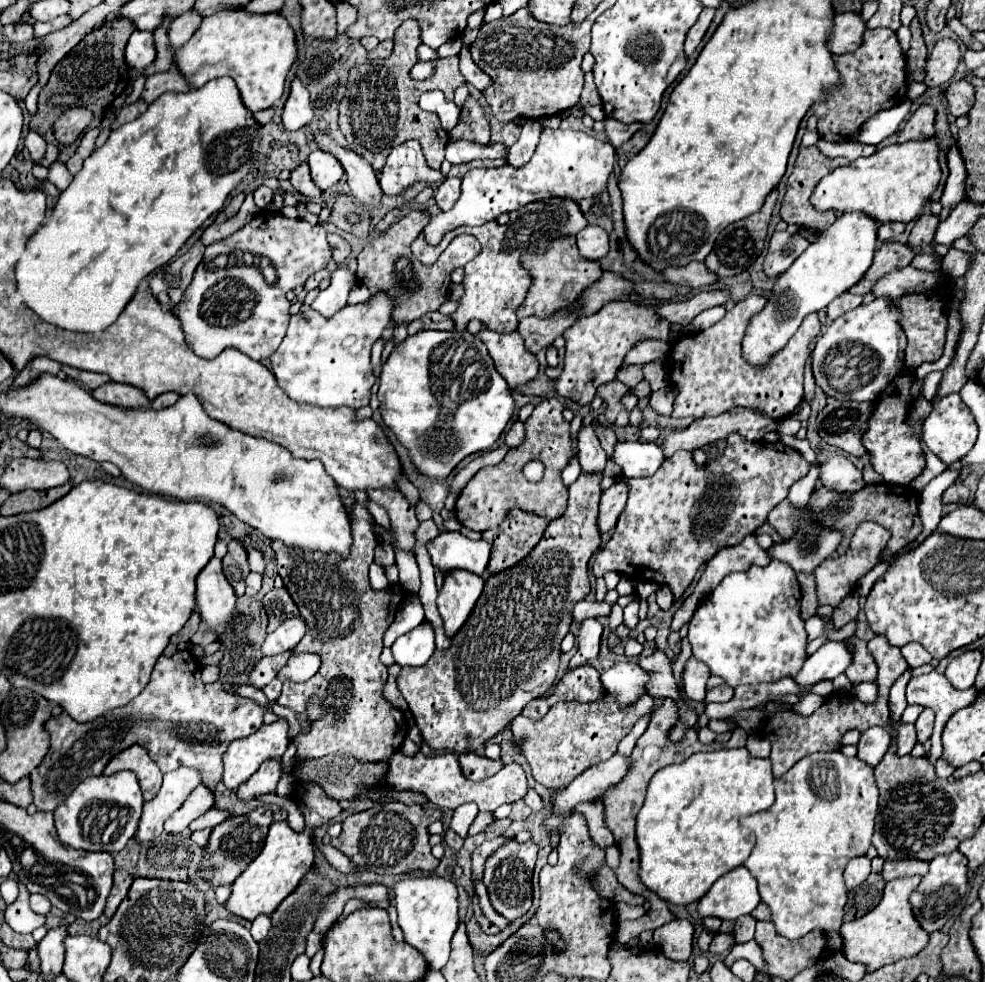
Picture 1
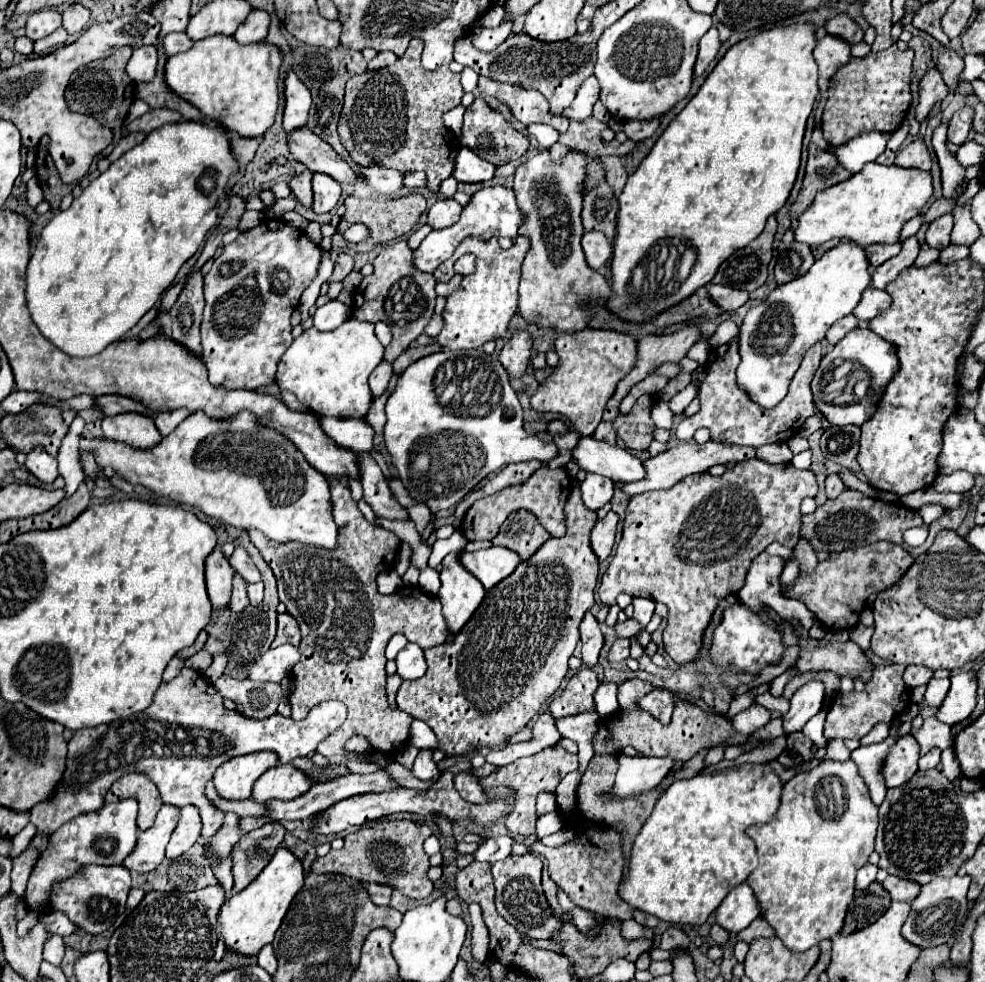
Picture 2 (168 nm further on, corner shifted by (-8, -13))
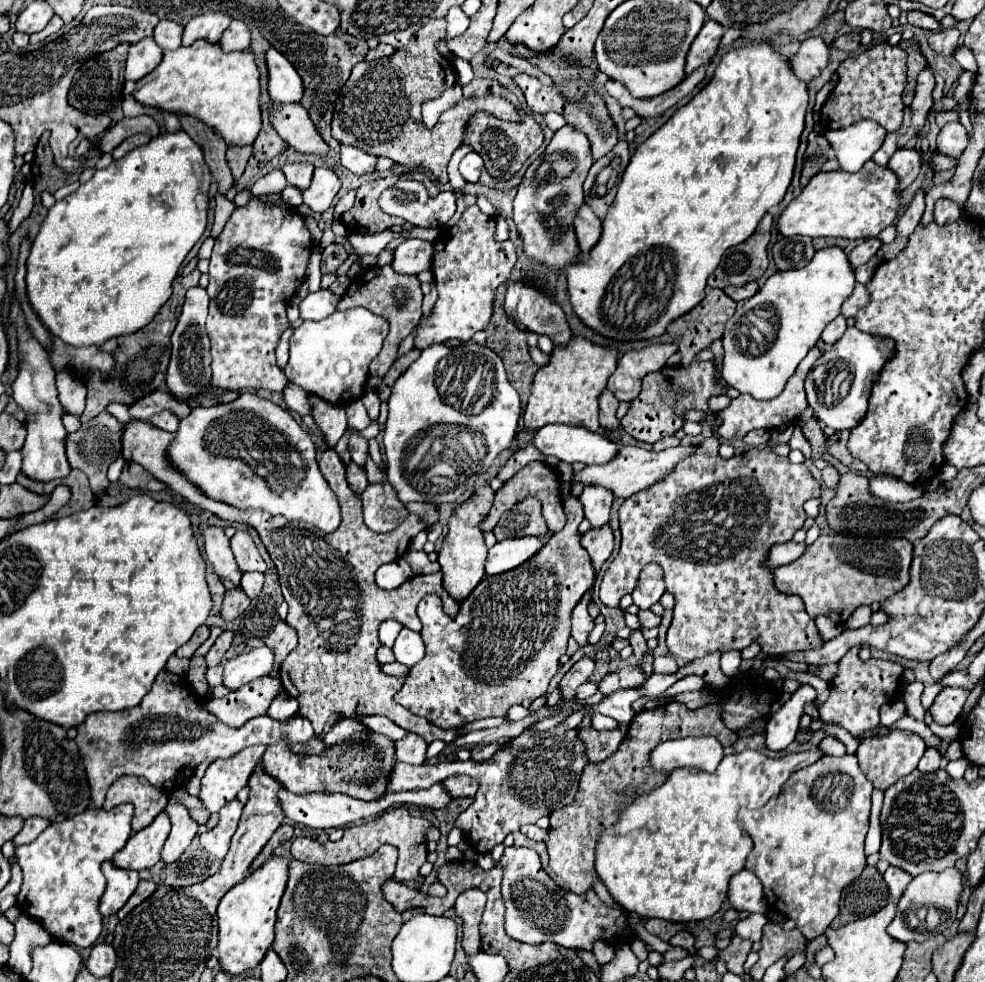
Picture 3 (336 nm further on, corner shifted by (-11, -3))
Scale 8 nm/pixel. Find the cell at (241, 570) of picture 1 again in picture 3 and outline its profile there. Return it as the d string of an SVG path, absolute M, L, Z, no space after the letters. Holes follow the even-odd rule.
M235 587L235 589L229 589L225 593L225 599L223 599L223 607L221 607L221 615L223 619L231 621L235 619L237 615L241 615L247 607L249 607L251 599L245 595L245 591L241 587Z

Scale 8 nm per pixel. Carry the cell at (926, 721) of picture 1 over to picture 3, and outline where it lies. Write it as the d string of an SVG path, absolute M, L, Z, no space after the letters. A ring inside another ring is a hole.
M927 747L925 755L919 761L919 769L925 771L925 773L929 773L929 771L939 769L939 763L941 763L941 753L935 747Z

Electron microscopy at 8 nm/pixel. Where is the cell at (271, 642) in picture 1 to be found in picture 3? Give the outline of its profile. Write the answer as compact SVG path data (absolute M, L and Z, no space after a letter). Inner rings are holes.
M267 645L251 649L229 659L223 669L223 685L233 691L253 679L269 675L275 669L275 651Z

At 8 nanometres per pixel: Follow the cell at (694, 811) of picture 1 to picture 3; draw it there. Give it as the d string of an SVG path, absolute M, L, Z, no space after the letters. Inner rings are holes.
M811 749L805 753L773 759L759 751L741 751L724 756L715 773L705 773L701 769L695 773L687 767L675 769L661 787L633 801L621 819L601 833L595 861L597 875L615 897L615 901L625 911L635 911L639 917L657 917L675 923L713 917L727 897L729 879L745 869L745 861L753 849L753 841L739 823L739 809L763 807L771 797L779 795L791 773L815 763L821 755L821 749Z

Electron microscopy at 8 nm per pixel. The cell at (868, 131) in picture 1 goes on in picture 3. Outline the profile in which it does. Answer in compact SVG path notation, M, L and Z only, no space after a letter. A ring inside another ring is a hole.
M859 121L845 129L825 131L825 139L831 143L837 161L843 171L857 171L873 153L883 145L887 131L873 121Z

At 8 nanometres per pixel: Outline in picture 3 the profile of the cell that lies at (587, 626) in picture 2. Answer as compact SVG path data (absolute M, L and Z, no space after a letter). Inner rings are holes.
M585 593L585 599L581 599L581 603L575 607L575 611L573 611L573 615L571 615L571 621L573 621L571 635L573 635L573 639L575 639L581 647L587 645L587 637L589 637L589 633L591 633L593 627L595 627L593 617L587 613L589 601L591 601L591 593Z

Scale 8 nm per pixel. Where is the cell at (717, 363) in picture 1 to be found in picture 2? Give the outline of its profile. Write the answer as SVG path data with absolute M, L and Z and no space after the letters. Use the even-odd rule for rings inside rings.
M732 339L730 343L714 349L708 357L708 377L702 383L702 393L700 393L700 403L702 409L692 415L682 419L682 423L676 427L676 437L680 441L690 441L694 431L700 427L710 429L712 439L718 443L730 443L730 445L748 445L748 447L760 447L766 443L784 443L790 441L800 433L802 423L814 413L812 407L812 391L810 391L810 381L820 365L822 359L822 345L816 343L810 347L802 359L800 369L796 371L788 395L772 409L762 409L754 401L748 399L748 395L738 389L736 385L736 367L738 367L738 341Z

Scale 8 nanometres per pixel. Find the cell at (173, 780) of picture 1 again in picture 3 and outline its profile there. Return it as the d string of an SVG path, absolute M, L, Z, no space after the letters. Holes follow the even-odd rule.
M161 811L155 821L141 829L137 835L131 835L127 845L113 857L113 863L123 869L151 869L161 859L163 843L169 835L171 821L165 811Z

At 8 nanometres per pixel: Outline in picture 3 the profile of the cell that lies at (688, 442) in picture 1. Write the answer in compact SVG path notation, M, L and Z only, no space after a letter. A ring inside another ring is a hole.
M677 445L671 449L663 449L663 451L653 451L653 449L643 449L643 447L621 447L621 455L617 455L617 459L613 459L613 463L605 463L605 465L591 465L585 467L583 471L573 475L573 481L581 481L581 483L589 483L589 485L603 485L609 487L613 491L615 497L631 497L659 481L663 481L673 469L675 465L693 455L697 449L697 445Z

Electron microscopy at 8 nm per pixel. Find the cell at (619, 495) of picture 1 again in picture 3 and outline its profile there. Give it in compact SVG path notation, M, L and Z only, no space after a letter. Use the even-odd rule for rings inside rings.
M605 523L601 529L589 529L581 537L581 545L589 551L595 571L599 571L601 565L609 559L609 555L613 551L613 531L611 531L611 525Z

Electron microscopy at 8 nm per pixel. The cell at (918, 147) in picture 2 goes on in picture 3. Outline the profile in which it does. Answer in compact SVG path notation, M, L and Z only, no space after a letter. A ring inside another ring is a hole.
M901 147L891 157L891 161L889 161L887 167L901 179L901 189L909 187L911 181L921 171L921 151L913 149L913 147Z

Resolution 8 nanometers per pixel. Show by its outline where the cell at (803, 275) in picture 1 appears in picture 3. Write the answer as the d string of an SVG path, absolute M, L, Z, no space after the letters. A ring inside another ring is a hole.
M825 247L815 253L811 263L803 269L777 271L767 283L745 303L739 303L735 315L727 321L723 333L723 379L739 393L747 393L755 399L773 399L787 385L797 365L803 361L807 351L817 345L823 329L841 313L843 301L853 293L855 271L847 253L841 247Z

